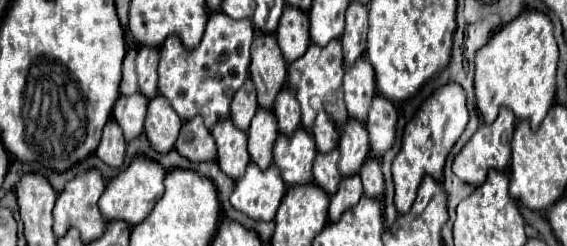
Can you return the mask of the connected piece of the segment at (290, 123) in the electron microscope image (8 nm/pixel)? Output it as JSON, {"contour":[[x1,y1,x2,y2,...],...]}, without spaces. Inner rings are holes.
{"contour":[[286,86,282,88,282,92,276,96,272,112,276,114,280,134,290,136,294,130,298,130,298,126,300,126,300,104,296,100,296,94,290,88,286,88]]}

